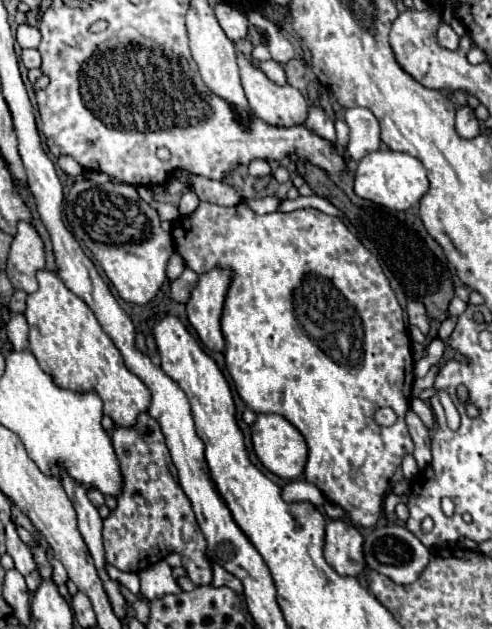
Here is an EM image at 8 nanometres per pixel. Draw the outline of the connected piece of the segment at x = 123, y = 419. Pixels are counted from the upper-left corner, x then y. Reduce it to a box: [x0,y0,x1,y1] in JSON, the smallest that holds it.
[24,269,150,427]

